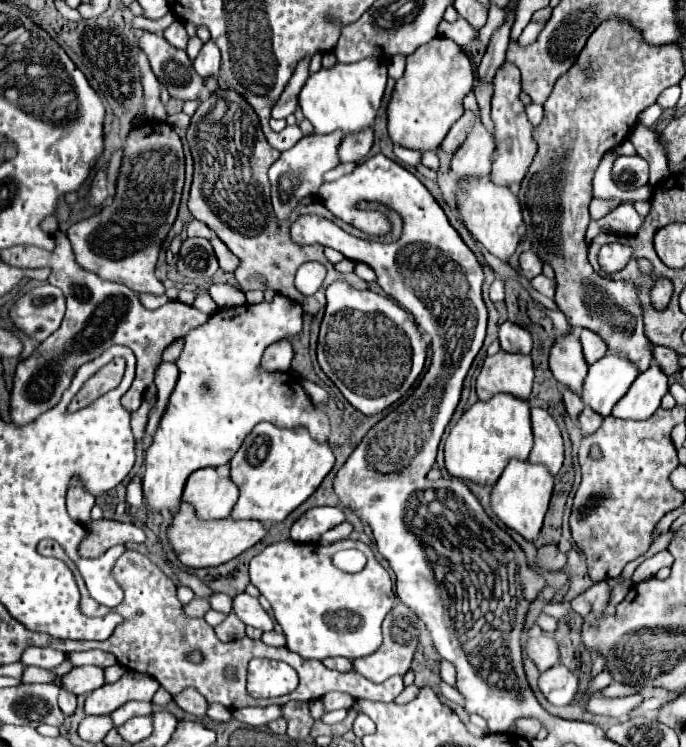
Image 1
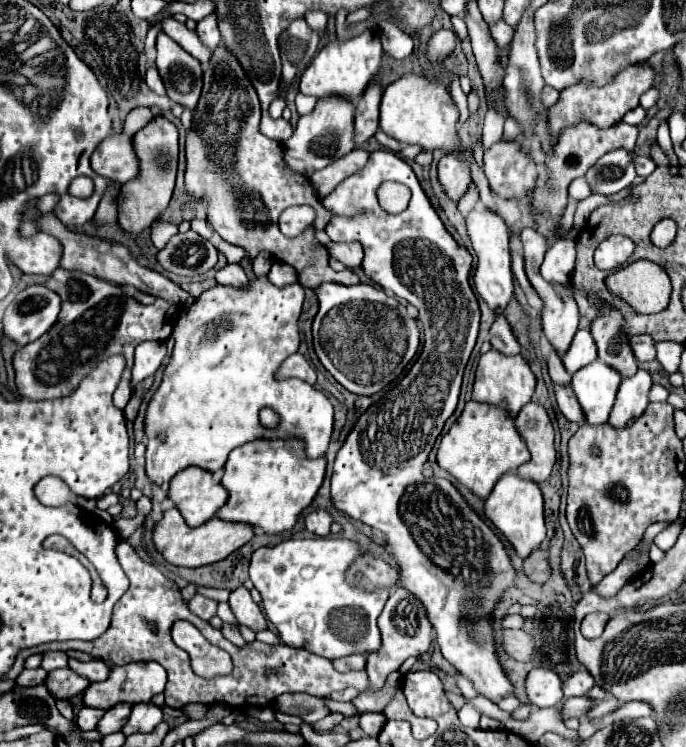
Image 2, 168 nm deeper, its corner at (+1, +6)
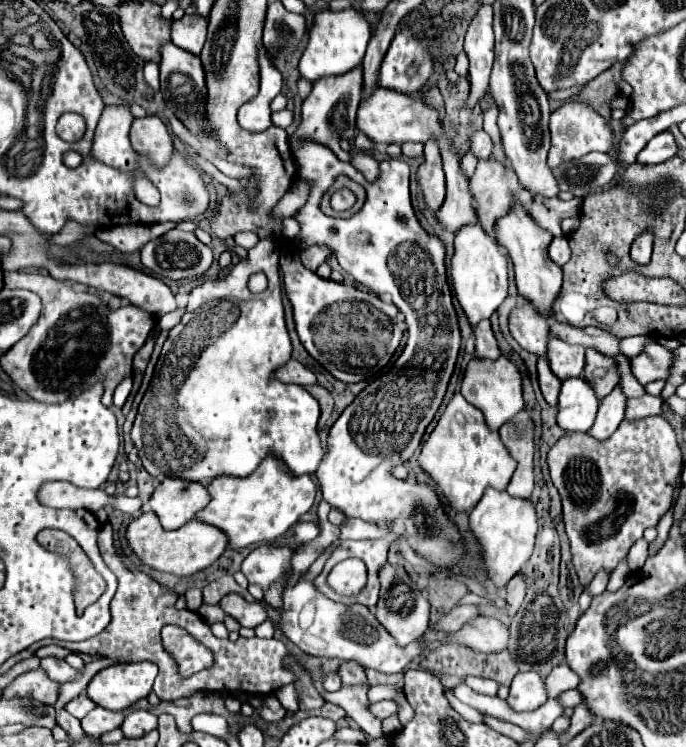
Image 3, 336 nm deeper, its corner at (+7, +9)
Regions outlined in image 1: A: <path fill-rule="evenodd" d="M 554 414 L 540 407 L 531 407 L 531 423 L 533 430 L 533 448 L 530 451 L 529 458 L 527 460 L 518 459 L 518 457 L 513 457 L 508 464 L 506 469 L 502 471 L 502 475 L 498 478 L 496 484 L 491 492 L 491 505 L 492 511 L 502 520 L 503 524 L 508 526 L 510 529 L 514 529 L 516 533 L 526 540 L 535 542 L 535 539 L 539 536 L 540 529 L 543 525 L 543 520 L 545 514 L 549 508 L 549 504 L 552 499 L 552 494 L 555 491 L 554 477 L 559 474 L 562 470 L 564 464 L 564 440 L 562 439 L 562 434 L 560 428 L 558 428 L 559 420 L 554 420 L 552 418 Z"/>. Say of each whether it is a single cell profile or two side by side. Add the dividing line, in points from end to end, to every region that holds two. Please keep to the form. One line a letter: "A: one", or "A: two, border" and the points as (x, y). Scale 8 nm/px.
A: two, border (527, 460), (543, 463), (554, 476)

